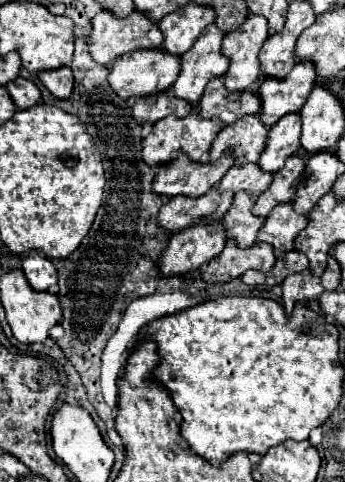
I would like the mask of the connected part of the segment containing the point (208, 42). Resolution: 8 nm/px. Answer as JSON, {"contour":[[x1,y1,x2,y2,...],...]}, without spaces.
{"contour":[[209,24,195,40,193,48,181,56,181,74,173,84,173,94,191,104,199,102,207,82,227,72,227,58,223,58,223,30]]}

